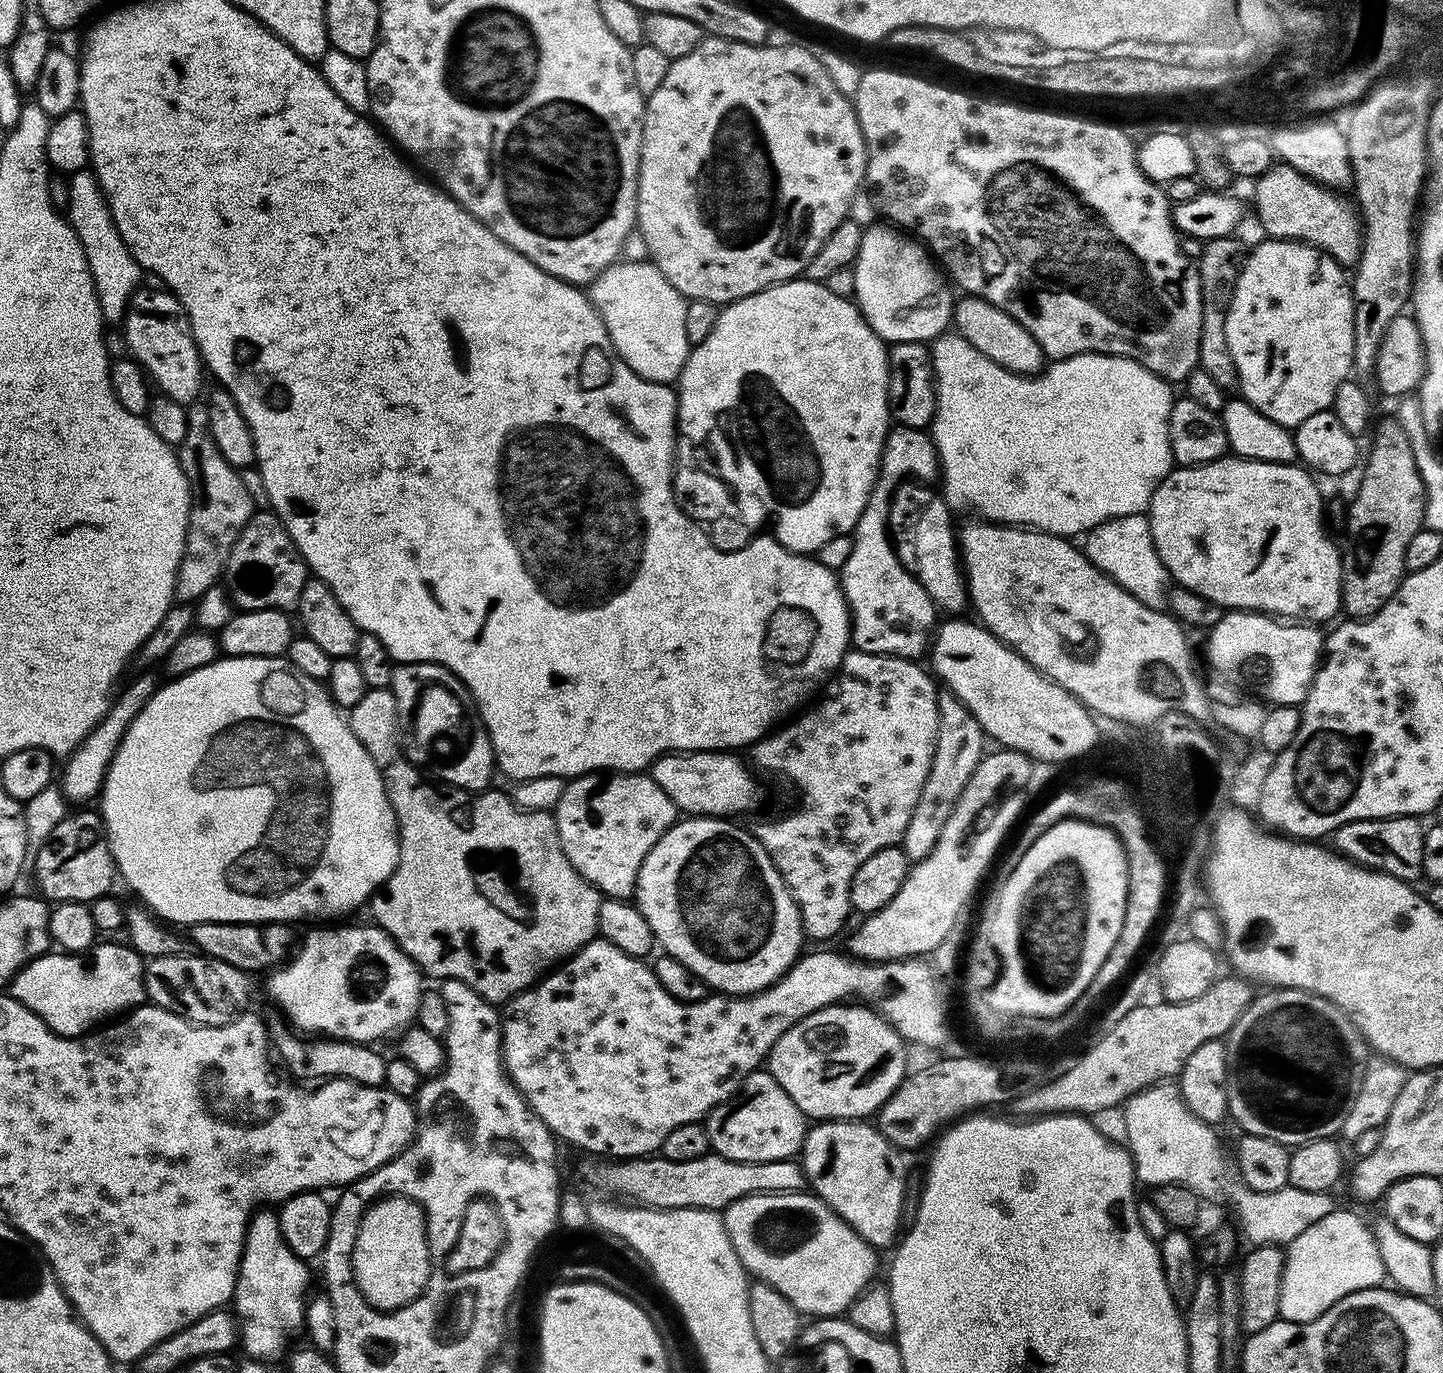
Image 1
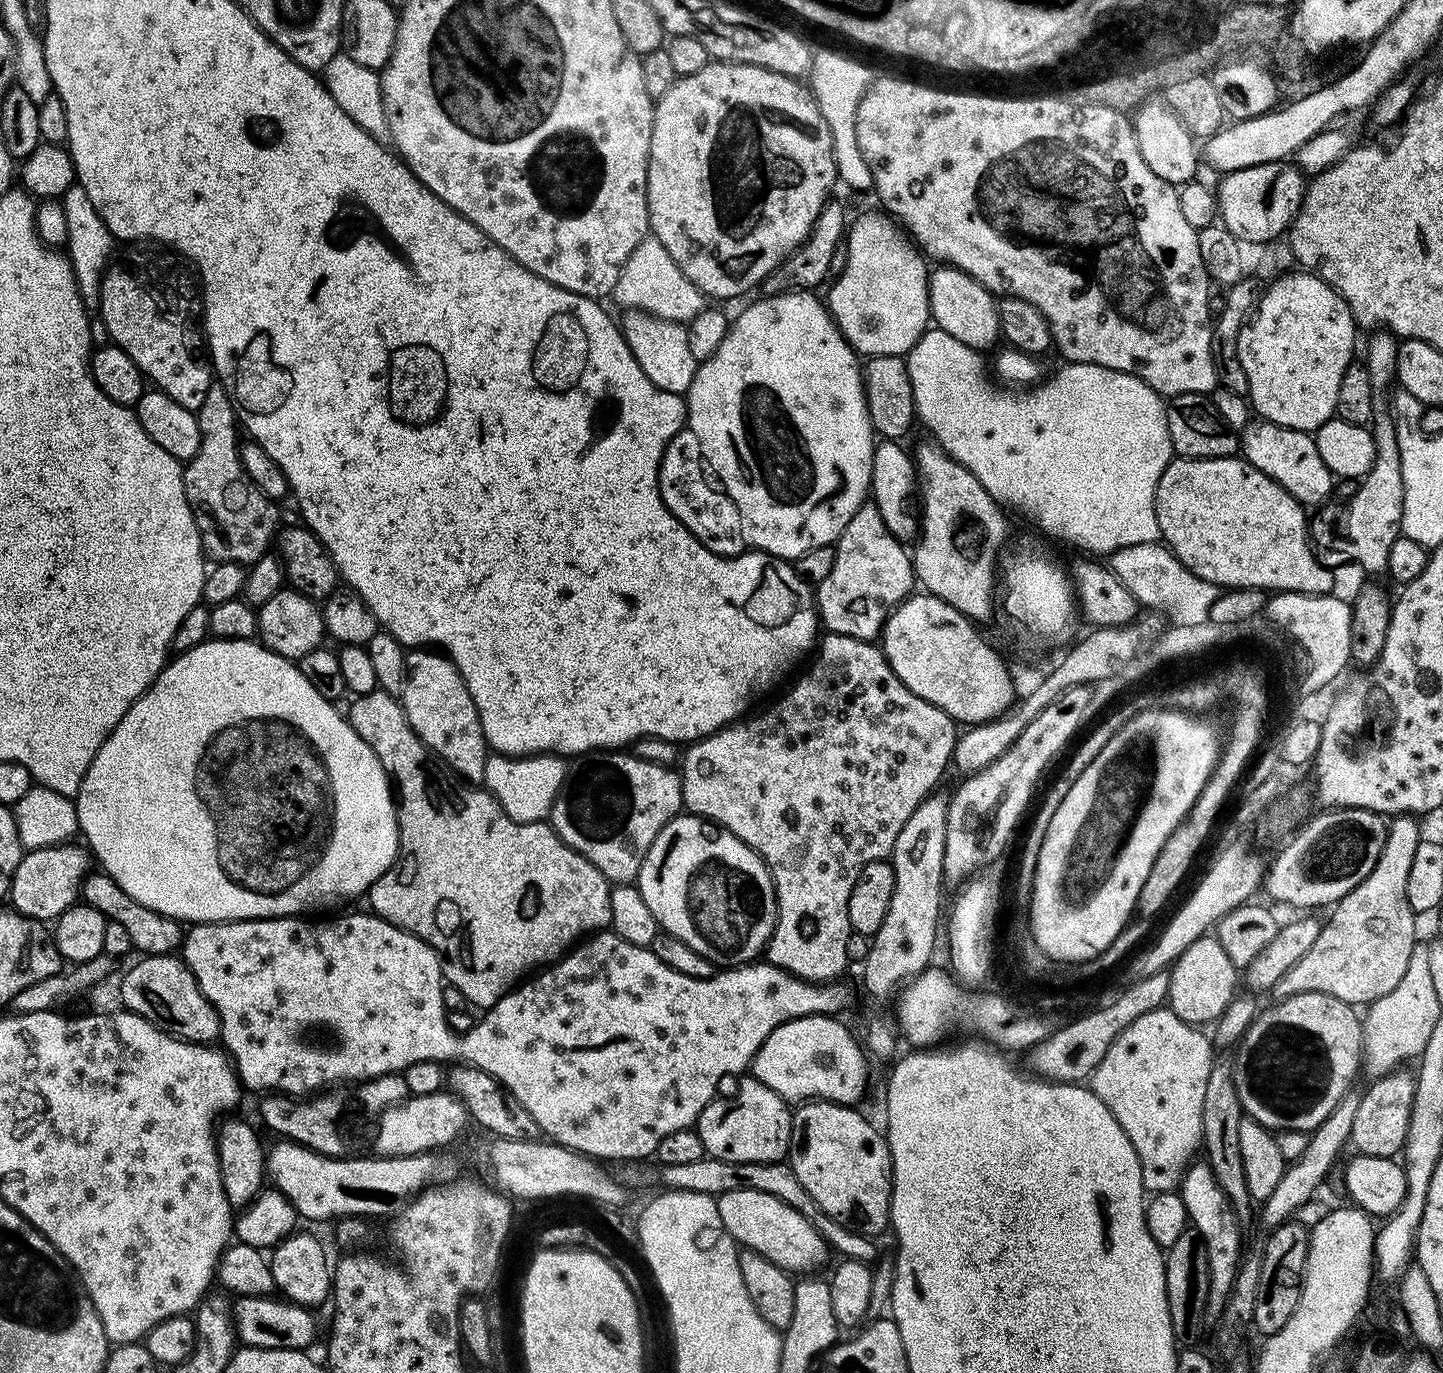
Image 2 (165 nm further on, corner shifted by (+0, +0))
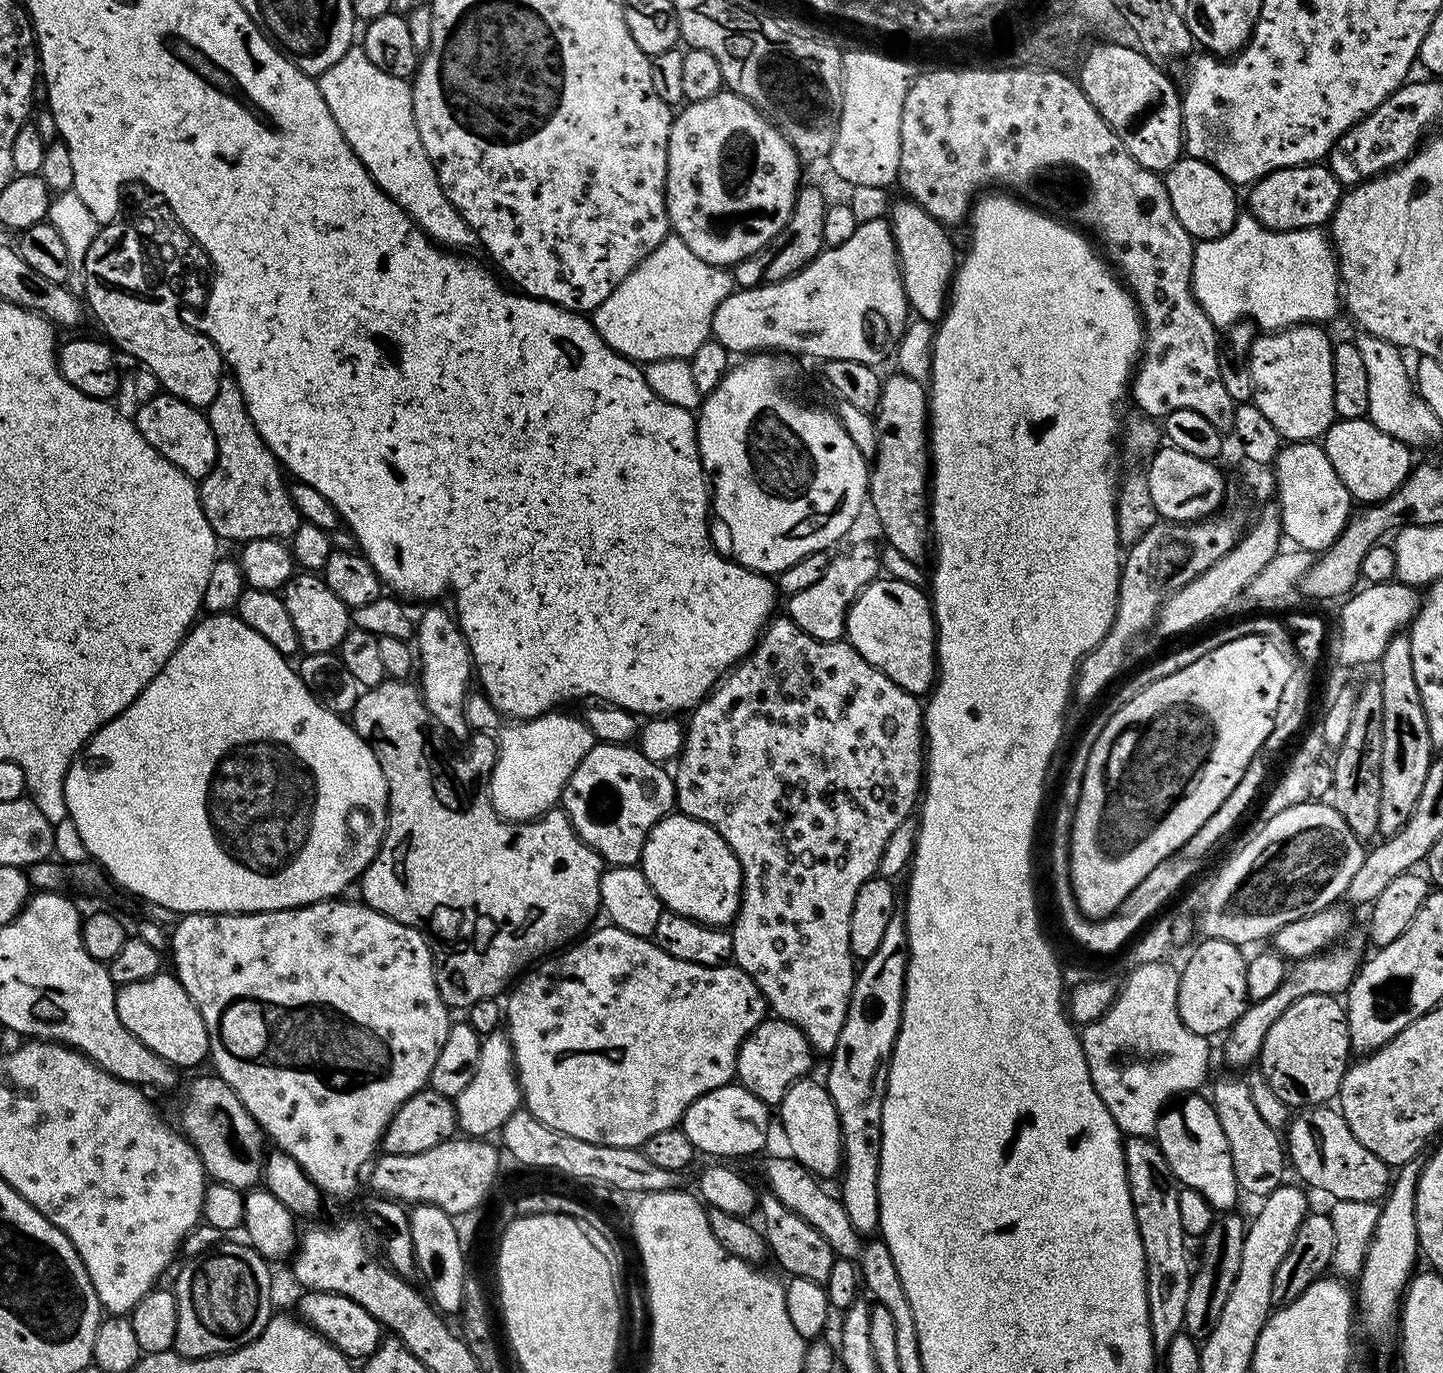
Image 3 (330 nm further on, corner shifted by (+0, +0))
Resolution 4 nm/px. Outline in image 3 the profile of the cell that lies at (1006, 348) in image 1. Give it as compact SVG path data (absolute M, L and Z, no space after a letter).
M900 198L890 208L892 236L896 239L896 257L900 259L900 277L909 309L919 319L936 322L946 311L946 297L958 267L958 252L948 237L949 229L922 210L913 200Z

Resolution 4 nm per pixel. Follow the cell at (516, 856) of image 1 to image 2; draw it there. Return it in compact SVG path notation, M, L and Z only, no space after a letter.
M377 690L365 696L355 697L351 702L353 704L346 708L346 719L362 738L362 742L366 742L370 750L374 750L378 762L382 762L384 772L394 789L394 803L397 807L396 824L400 827L400 850L396 853L396 863L368 889L374 913L386 922L398 926L404 932L414 934L419 940L429 944L440 956L440 971L443 972L445 981L461 992L469 1005L477 1004L480 1010L493 1008L507 992L517 987L533 970L565 955L581 938L607 929L611 925L610 881L602 875L598 866L594 866L582 854L578 854L566 844L563 838L556 834L555 828L544 822L517 824L505 814L491 792L480 786L469 786L457 779L433 753L428 751L422 738L414 734L404 713L404 707L397 697Z

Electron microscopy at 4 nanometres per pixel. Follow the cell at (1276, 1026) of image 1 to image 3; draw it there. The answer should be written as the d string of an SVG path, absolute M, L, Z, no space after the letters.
M1314 994L1306 998L1298 998L1270 1030L1266 1030L1266 1038L1262 1042L1258 1070L1270 1082L1270 1090L1282 1098L1289 1108L1303 1110L1313 1106L1324 1106L1337 1099L1340 1083L1350 1063L1350 1045L1348 1042L1348 1013L1343 1003L1339 1004L1336 996Z

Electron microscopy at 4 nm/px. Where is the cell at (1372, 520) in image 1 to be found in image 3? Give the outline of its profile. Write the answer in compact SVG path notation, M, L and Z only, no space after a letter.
M1372 682L1359 689L1353 717L1350 718L1350 728L1346 733L1345 741L1340 748L1335 749L1334 763L1332 764L1332 791L1330 803L1342 818L1346 818L1346 826L1354 830L1354 834L1361 838L1375 837L1378 826L1378 798L1382 794L1382 690L1379 683Z

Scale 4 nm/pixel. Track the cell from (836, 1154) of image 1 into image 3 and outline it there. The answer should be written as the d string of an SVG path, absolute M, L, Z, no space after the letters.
M801 1078L784 1091L780 1099L780 1124L784 1127L784 1140L788 1143L787 1151L792 1159L808 1169L813 1176L825 1178L835 1177L841 1171L844 1159L842 1134L838 1122L838 1110L834 1110L834 1102L830 1098L827 1087L813 1078Z

